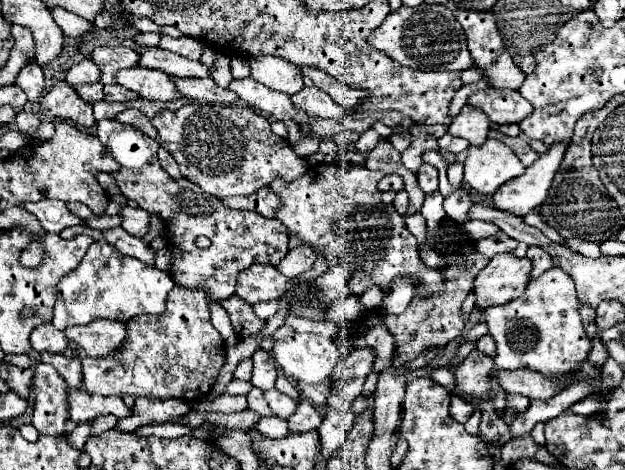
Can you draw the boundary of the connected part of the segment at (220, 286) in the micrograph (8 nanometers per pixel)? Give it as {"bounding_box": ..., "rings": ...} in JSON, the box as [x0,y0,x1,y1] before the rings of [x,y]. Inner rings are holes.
{"bounding_box":[97,120,289,302],"rings":[[[99,120],[97,136],[101,144],[113,154],[121,164],[119,172],[113,172],[121,194],[127,200],[135,200],[139,208],[149,214],[161,216],[167,228],[167,248],[171,250],[171,274],[177,286],[183,288],[203,288],[207,296],[215,302],[223,302],[233,296],[233,276],[249,268],[255,262],[277,266],[287,254],[289,236],[287,228],[277,218],[263,218],[257,212],[241,212],[223,206],[215,196],[207,196],[201,188],[187,180],[173,180],[161,168],[157,160],[159,142],[145,136],[143,132],[125,126],[117,120]],[[197,236],[207,236],[211,240],[209,250],[195,246]]]}

